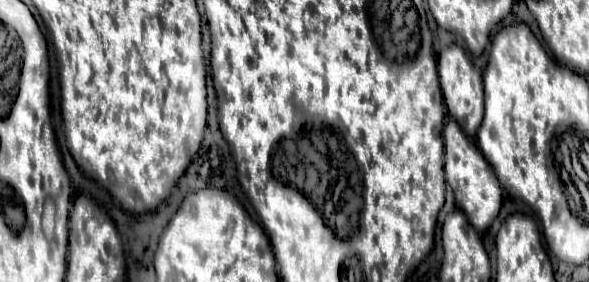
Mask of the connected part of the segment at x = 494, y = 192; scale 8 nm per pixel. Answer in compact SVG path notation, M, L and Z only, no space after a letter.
M451 118L447 120L443 130L443 142L445 142L445 180L455 194L457 208L465 212L465 216L469 218L469 222L473 222L473 228L477 232L485 232L499 214L503 202L501 184L493 174L491 166L485 162L483 154L477 150L475 142L469 140L461 126Z

